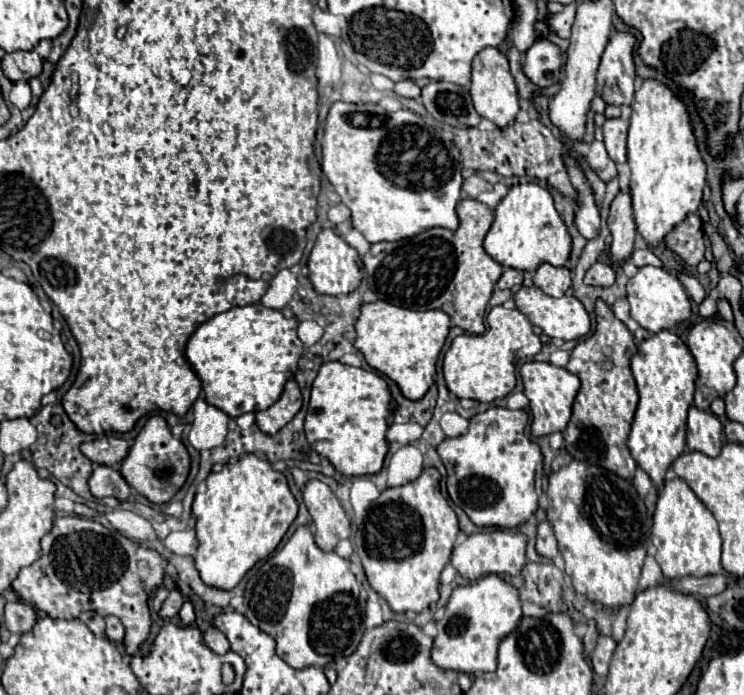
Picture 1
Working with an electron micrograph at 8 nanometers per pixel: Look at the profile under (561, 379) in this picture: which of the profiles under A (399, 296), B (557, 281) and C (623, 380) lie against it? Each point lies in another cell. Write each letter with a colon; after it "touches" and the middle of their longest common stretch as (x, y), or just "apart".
A: apart
B: apart
C: touches (576, 394)

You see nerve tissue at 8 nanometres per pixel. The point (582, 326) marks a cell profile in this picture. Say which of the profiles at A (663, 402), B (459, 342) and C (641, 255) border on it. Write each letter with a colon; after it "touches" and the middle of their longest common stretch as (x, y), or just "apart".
A: apart
B: touches (525, 316)
C: apart

